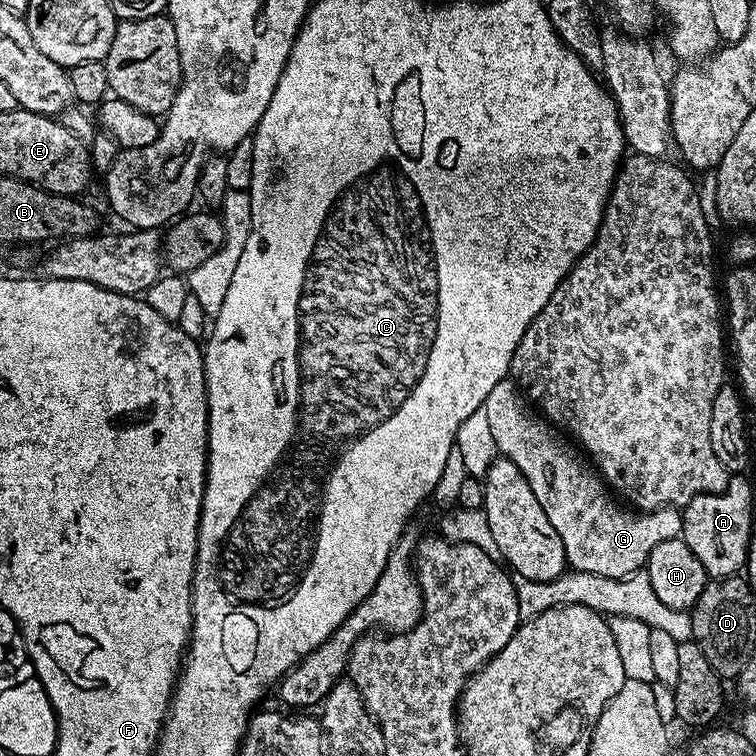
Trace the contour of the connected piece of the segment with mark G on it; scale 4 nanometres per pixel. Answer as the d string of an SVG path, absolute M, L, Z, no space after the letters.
M505 378L498 382L498 386L486 394L483 407L497 453L514 462L530 482L538 506L546 510L550 526L554 526L558 538L562 538L564 559L571 571L602 574L606 578L632 576L647 565L650 550L654 550L658 542L675 540L683 533L681 509L633 510L621 503L599 471L529 403L515 380Z

